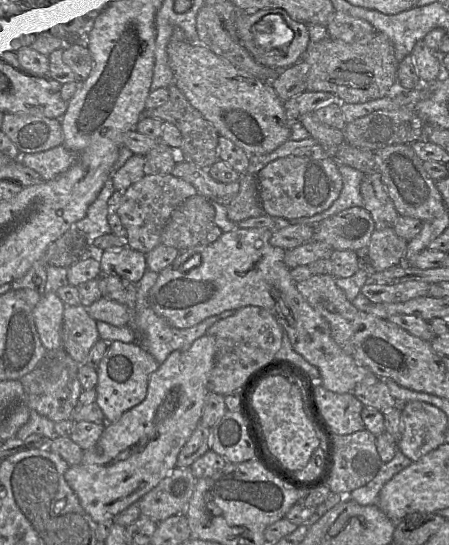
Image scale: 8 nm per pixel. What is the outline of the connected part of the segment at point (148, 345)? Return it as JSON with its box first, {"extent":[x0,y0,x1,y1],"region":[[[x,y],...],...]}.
{"extent":[134,270,236,365],"region":[[[147,270],[142,279],[135,285],[137,297],[134,310],[134,327],[136,328],[136,343],[139,344],[147,353],[152,355],[157,363],[161,365],[172,352],[189,349],[193,342],[204,336],[212,325],[219,320],[226,319],[227,317],[234,315],[236,310],[228,310],[221,314],[211,316],[191,328],[173,328],[165,320],[158,317],[149,304],[149,293],[157,279],[157,273]]]}

